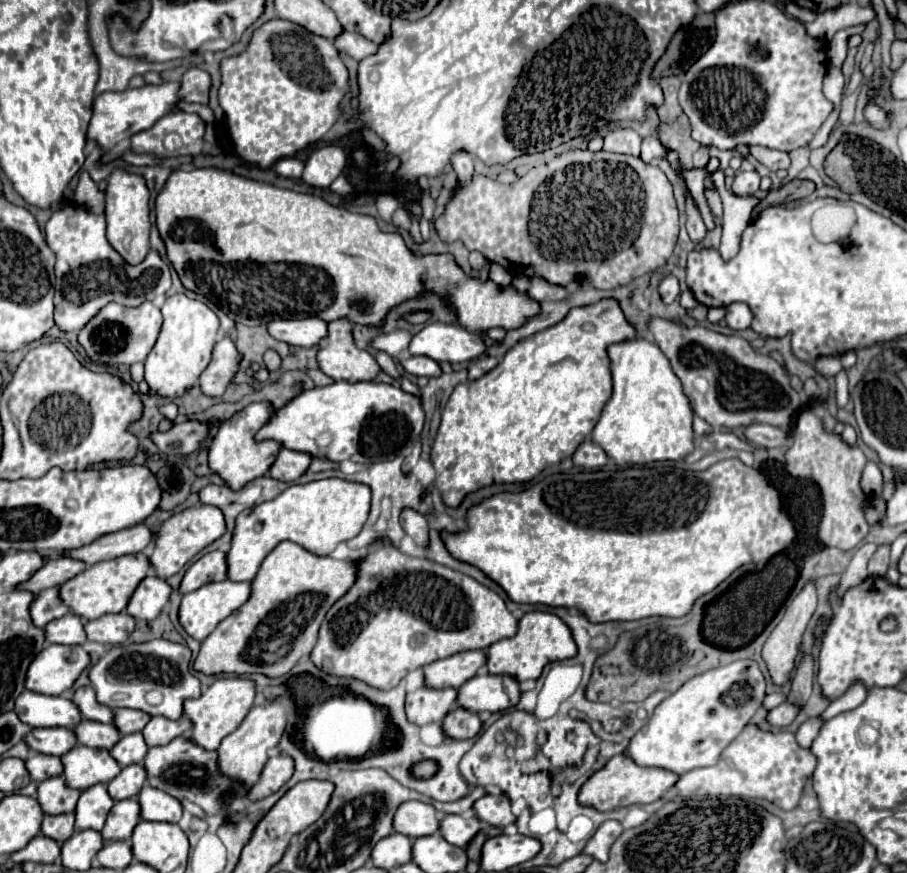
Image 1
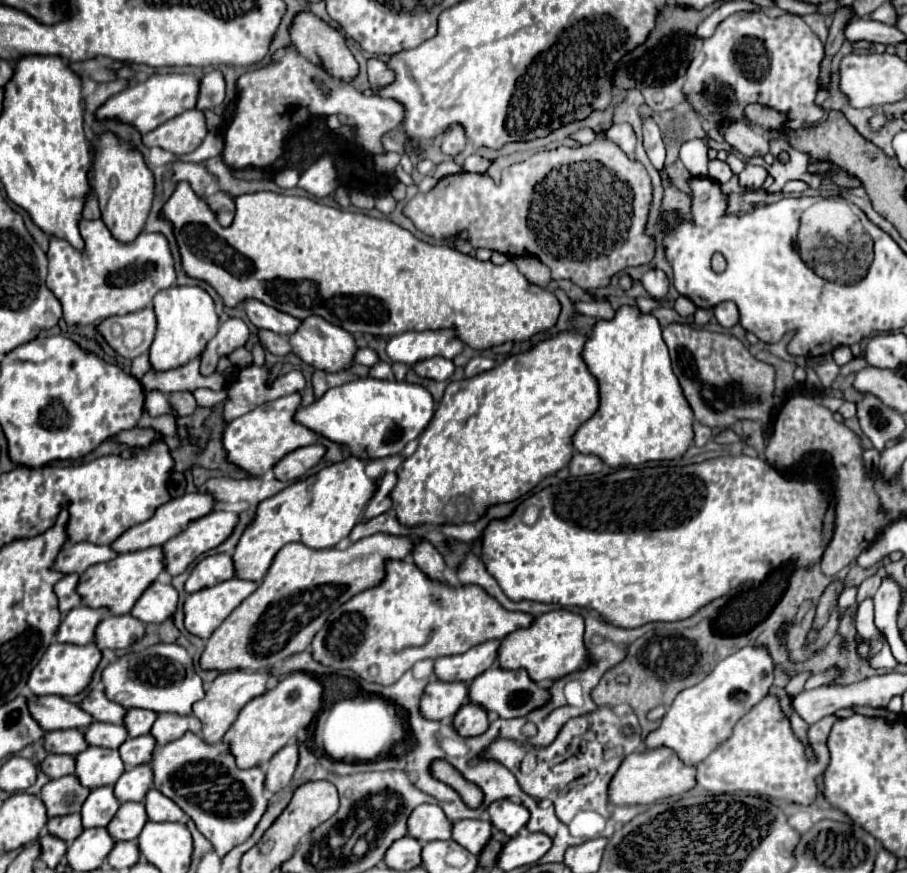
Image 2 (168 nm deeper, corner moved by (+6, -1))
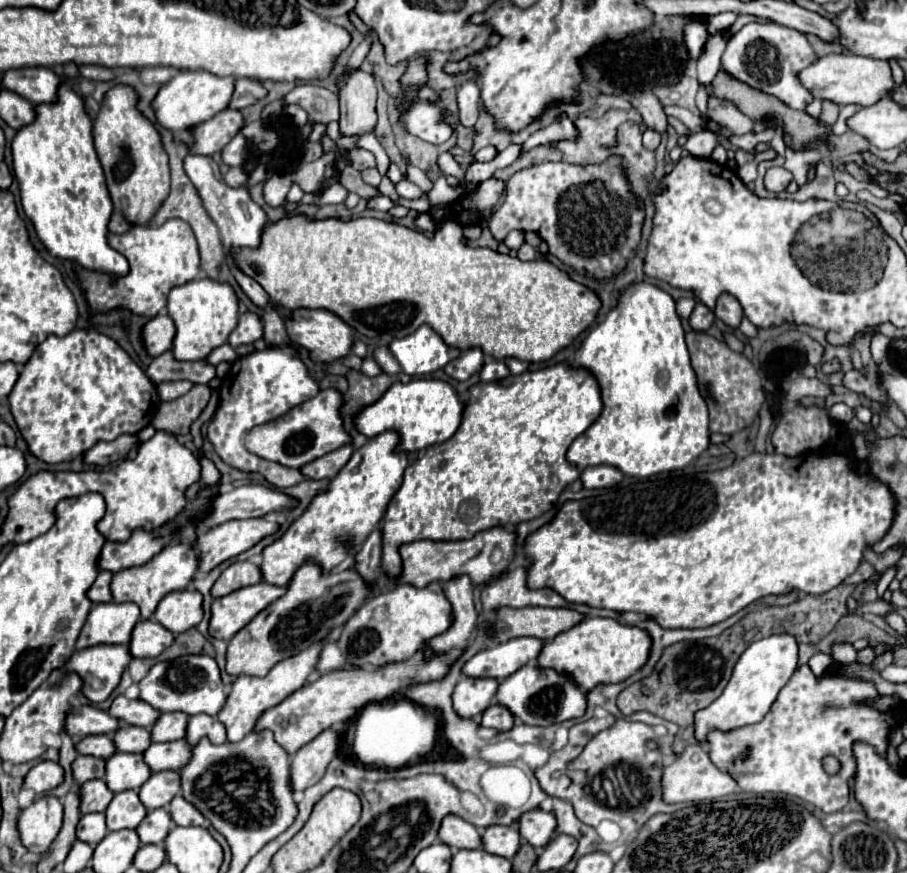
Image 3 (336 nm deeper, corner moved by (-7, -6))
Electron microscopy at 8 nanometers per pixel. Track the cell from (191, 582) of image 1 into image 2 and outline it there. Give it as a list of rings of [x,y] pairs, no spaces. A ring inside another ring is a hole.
[[[212,554],[194,566],[184,588],[186,588],[186,594],[192,594],[202,588],[214,586],[218,582],[230,580],[230,578],[234,578],[232,556],[230,554]]]

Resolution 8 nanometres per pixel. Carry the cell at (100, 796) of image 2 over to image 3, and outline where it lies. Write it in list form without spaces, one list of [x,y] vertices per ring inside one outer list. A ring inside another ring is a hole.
[[[121,791],[113,797],[105,815],[107,815],[107,829],[109,831],[135,829],[143,821],[143,817],[147,815],[147,809],[139,801],[137,791]]]

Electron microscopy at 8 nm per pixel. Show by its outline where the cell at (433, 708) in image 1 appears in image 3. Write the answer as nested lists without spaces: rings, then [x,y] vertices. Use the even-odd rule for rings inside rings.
[[[461,677],[453,693],[453,709],[459,717],[471,719],[493,703],[497,687],[499,681],[491,677]]]

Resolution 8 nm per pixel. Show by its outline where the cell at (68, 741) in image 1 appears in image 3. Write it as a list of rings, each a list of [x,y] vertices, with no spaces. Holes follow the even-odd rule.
[[[89,735],[89,737],[83,737],[81,741],[77,741],[77,753],[81,755],[93,755],[93,757],[111,757],[117,749],[115,749],[115,743],[111,741],[109,735]]]

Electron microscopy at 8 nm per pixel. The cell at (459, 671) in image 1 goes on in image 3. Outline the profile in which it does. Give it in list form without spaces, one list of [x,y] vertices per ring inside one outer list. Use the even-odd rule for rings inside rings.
[[[515,637],[507,643],[495,643],[490,640],[481,653],[469,659],[463,665],[463,673],[469,677],[495,677],[505,679],[531,659],[537,659],[543,641],[537,637]]]

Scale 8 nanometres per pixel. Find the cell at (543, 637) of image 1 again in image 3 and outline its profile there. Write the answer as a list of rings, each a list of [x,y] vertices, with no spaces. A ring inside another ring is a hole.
[[[587,617],[569,631],[559,633],[553,641],[547,641],[541,655],[539,667],[549,667],[559,673],[567,673],[577,681],[579,687],[591,691],[597,685],[621,683],[639,671],[651,653],[651,635],[645,629],[623,625],[609,617]]]

